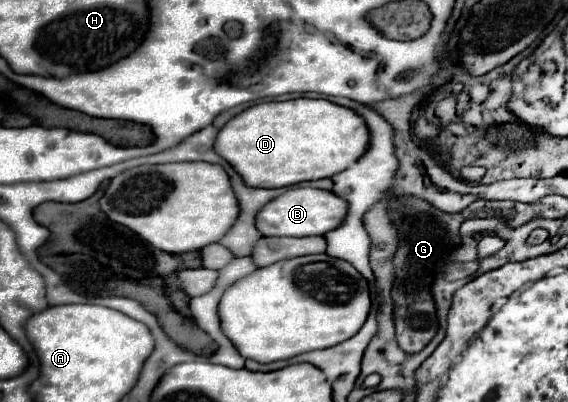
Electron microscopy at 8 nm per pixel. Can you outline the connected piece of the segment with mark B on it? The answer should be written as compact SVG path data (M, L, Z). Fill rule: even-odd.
M289 188L281 196L269 200L257 216L255 226L261 236L323 236L325 232L337 228L347 214L347 202L329 190L317 188Z

